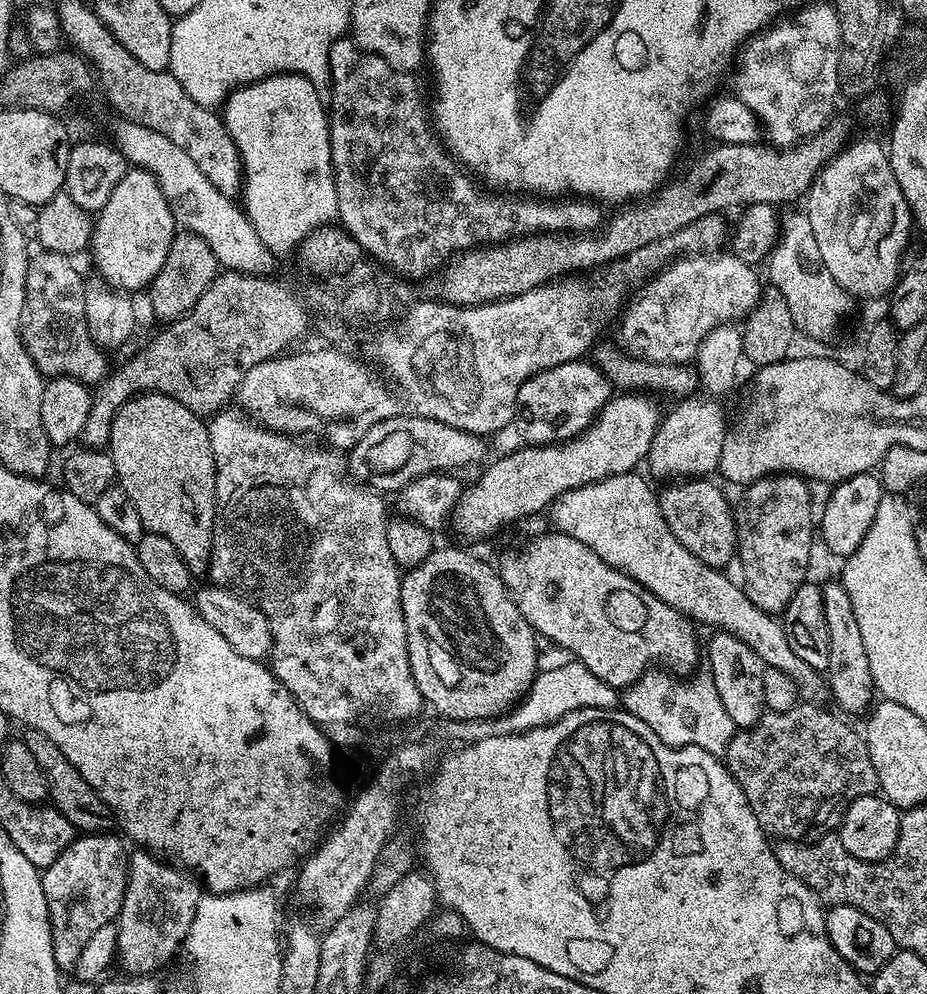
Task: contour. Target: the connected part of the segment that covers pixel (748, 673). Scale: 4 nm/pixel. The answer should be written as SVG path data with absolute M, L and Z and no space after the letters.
M713 631L712 641L706 644L707 671L726 706L726 714L736 723L737 729L754 726L765 714L764 695L762 694L762 674L765 664L758 654L742 642L742 638L726 631Z

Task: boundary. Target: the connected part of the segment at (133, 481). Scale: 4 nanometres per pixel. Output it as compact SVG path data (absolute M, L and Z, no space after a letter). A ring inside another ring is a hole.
M141 392L116 411L106 451L114 462L116 483L130 494L130 502L134 502L145 529L162 534L182 554L182 562L186 562L193 577L203 577L212 557L212 527L216 517L216 463L207 423L165 392Z

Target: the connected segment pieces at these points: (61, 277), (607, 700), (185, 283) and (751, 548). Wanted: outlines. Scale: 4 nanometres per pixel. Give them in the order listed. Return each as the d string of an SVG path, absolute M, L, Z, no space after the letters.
M37 251L28 261L28 277L26 278L26 298L22 310L20 335L24 337L24 345L30 358L36 364L40 375L45 378L53 376L69 376L89 386L95 386L108 375L110 365L105 349L94 343L90 330L86 326L86 280L80 277L75 268L73 257L63 256L57 252Z
M572 658L569 664L560 664L557 668L548 668L537 671L524 699L514 708L496 717L491 721L490 732L493 736L505 736L506 734L518 734L526 730L534 730L538 726L546 726L566 714L570 714L579 708L610 708L615 709L618 704L617 689L611 688L602 678Z
M177 231L170 242L170 254L166 254L166 262L162 262L162 270L152 279L146 289L148 304L160 322L171 322L185 316L202 298L202 294L212 285L212 279L218 275L218 265L214 258L214 250L206 246L202 238L192 232Z
M777 474L775 476L764 476L760 480L756 480L743 489L742 499L735 509L736 518L736 546L738 549L738 564L740 560L740 572L744 575L742 581L742 589L750 598L750 602L756 607L760 607L763 611L771 614L783 613L784 607L790 602L790 598L794 598L794 590L798 590L798 586L802 586L809 579L808 563L812 560L812 536L814 540L814 512L812 516L812 492L808 489L809 481L805 477L795 474Z

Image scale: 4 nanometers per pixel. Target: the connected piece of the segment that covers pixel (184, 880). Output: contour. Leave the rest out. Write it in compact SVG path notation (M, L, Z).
M136 850L128 861L128 885L116 929L118 964L129 976L155 973L172 955L181 951L202 895L193 873L147 850Z

